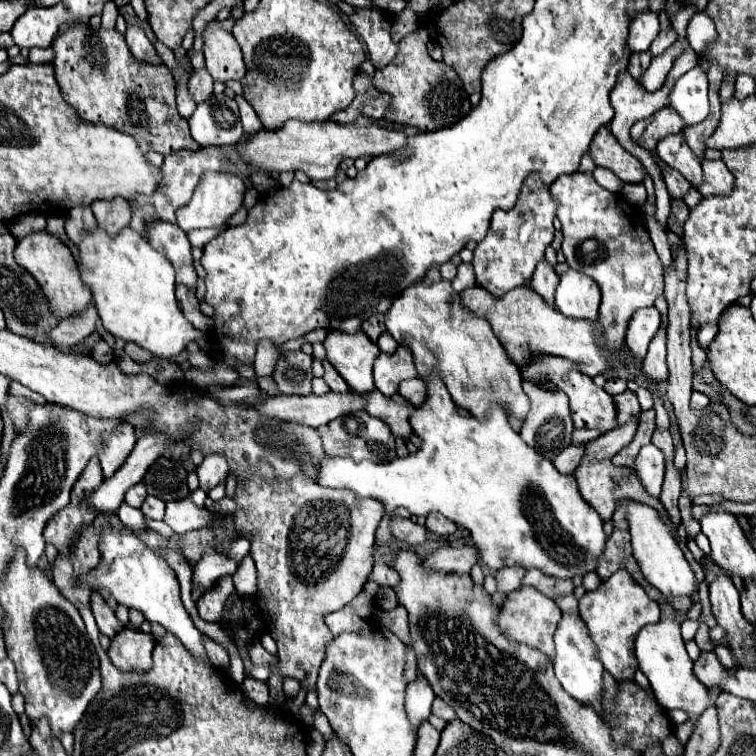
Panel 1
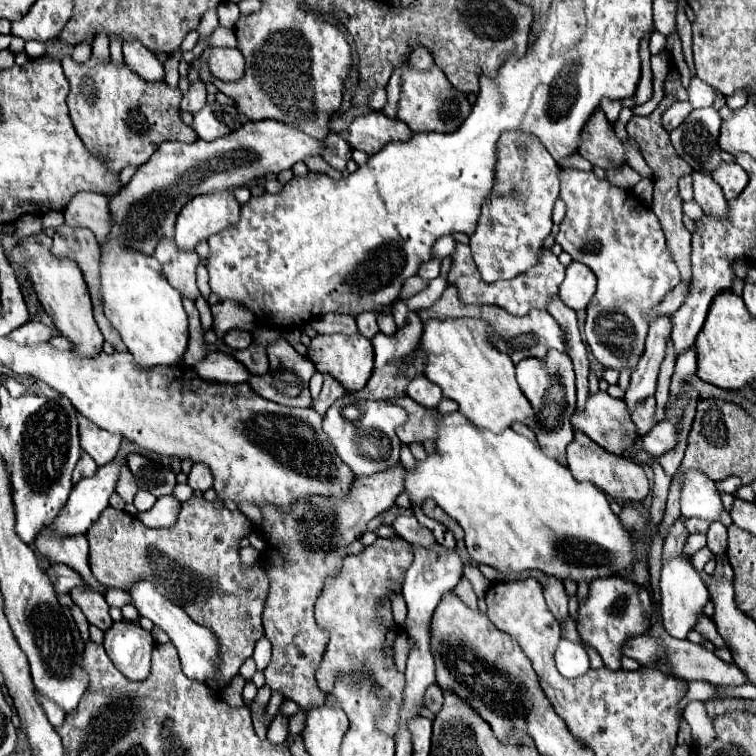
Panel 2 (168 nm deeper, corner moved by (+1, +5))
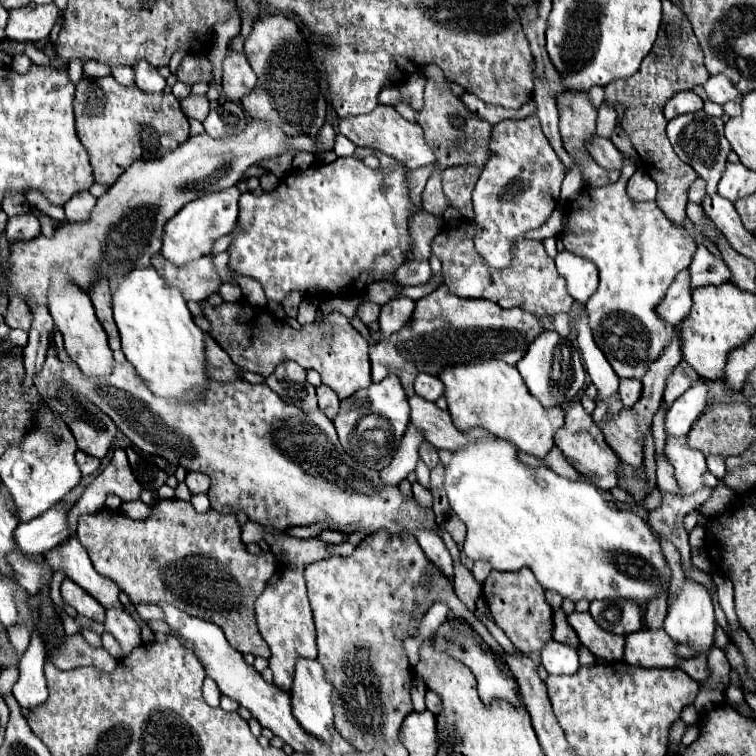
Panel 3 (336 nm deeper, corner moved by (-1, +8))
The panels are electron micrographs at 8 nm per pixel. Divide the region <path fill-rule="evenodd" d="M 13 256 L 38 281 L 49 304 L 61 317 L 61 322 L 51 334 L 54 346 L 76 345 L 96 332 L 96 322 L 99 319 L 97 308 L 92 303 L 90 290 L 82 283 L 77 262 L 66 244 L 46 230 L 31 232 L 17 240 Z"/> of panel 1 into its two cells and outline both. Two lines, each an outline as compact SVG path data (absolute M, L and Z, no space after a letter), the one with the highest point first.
M40 230L23 236L17 240L13 256L38 281L49 304L61 319L79 314L92 303L91 292L82 283L72 251L50 232Z
M90 303L82 312L61 319L58 327L52 331L53 345L76 345L83 342L87 336L96 332L96 322L99 314L94 303Z

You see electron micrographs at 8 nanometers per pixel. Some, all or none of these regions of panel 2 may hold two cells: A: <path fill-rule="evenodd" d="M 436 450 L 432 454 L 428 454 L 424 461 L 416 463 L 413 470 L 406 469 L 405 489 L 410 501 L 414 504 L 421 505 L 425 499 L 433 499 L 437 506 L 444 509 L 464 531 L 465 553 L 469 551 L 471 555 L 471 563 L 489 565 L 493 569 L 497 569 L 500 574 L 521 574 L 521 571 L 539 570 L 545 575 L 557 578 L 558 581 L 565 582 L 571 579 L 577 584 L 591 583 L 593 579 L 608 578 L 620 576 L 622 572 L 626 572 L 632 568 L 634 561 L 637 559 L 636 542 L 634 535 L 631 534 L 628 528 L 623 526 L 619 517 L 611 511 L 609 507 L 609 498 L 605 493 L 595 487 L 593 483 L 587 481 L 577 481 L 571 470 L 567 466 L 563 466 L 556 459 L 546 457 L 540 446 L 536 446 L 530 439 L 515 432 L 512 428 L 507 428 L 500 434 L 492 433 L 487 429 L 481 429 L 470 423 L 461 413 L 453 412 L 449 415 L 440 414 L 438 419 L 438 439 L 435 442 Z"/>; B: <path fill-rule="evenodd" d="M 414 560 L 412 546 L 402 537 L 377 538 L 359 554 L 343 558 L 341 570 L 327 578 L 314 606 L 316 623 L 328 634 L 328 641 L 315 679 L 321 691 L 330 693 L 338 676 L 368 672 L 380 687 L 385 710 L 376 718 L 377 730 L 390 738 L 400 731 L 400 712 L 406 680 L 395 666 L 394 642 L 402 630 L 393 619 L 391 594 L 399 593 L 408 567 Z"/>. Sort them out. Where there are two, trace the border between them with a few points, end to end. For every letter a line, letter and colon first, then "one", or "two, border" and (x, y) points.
A: one
B: one

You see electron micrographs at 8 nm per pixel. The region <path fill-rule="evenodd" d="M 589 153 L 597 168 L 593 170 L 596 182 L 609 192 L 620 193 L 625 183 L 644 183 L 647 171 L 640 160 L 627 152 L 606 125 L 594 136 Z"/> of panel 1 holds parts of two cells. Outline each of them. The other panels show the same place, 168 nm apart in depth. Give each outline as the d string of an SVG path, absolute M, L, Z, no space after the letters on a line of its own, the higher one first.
M606 125L594 136L589 146L589 153L597 167L614 172L622 182L627 184L644 183L647 171L640 160L627 152L616 140Z
M597 167L593 170L593 175L596 182L598 182L602 188L605 188L614 194L620 193L625 184L616 176L616 174L614 174L614 172L611 172L611 170L608 170L607 168Z

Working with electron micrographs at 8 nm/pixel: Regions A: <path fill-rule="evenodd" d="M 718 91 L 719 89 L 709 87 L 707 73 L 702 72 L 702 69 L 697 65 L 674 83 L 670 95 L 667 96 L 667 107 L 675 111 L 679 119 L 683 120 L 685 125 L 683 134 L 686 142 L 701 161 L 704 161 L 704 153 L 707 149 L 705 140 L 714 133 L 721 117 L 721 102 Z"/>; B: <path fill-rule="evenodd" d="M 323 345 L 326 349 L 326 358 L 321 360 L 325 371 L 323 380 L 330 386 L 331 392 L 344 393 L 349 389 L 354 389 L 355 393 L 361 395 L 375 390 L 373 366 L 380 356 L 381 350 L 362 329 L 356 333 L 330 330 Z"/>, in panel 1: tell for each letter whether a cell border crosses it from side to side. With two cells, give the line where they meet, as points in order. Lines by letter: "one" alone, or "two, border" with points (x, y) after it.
A: two, border (709, 87), (707, 116), (698, 123), (685, 127)
B: two, border (326, 357), (337, 373), (349, 388)

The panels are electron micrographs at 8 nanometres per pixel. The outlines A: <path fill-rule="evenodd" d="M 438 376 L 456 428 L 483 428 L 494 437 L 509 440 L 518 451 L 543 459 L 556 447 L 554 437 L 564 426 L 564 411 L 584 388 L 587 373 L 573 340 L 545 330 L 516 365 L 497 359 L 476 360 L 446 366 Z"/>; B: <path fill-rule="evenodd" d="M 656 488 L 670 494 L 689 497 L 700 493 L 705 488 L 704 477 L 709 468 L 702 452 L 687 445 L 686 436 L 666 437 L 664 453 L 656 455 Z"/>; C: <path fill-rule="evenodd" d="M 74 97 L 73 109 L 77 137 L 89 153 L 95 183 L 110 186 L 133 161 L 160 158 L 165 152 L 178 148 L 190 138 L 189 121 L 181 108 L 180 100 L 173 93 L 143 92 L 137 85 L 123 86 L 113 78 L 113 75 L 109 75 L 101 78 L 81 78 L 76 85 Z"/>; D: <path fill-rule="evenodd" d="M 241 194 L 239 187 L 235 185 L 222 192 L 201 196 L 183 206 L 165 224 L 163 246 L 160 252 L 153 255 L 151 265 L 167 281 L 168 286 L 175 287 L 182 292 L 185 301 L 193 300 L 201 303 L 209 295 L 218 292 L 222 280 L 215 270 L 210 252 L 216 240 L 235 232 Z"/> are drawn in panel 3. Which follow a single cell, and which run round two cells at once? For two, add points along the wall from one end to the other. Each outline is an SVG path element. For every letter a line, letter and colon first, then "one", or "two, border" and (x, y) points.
A: two, border (516, 365), (524, 385), (544, 407), (556, 406), (563, 411)
B: two, border (665, 453), (673, 468), (678, 492)
C: one
D: two, border (160, 250), (169, 260), (179, 266), (201, 255), (209, 254)

